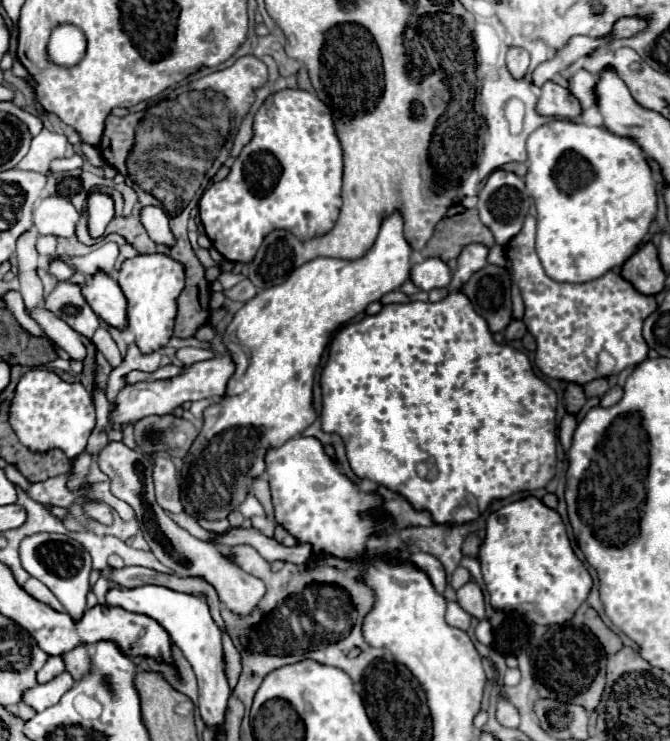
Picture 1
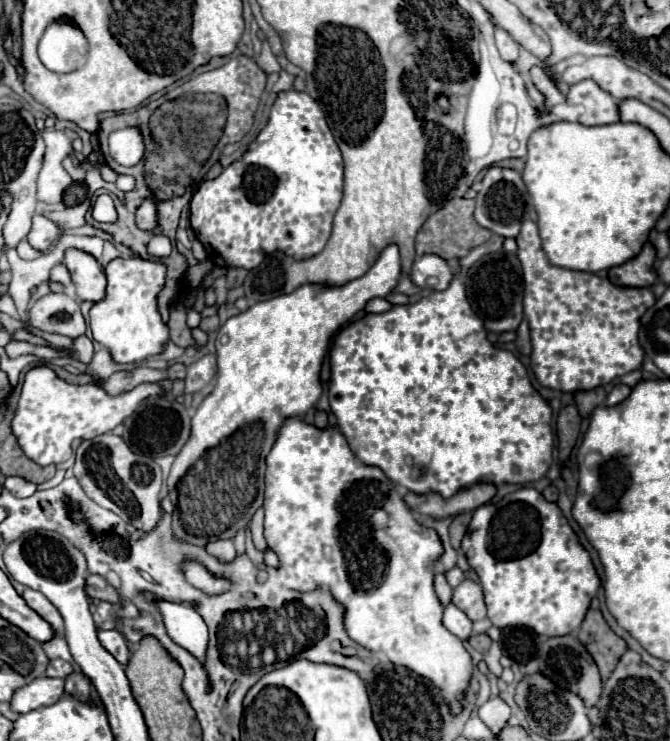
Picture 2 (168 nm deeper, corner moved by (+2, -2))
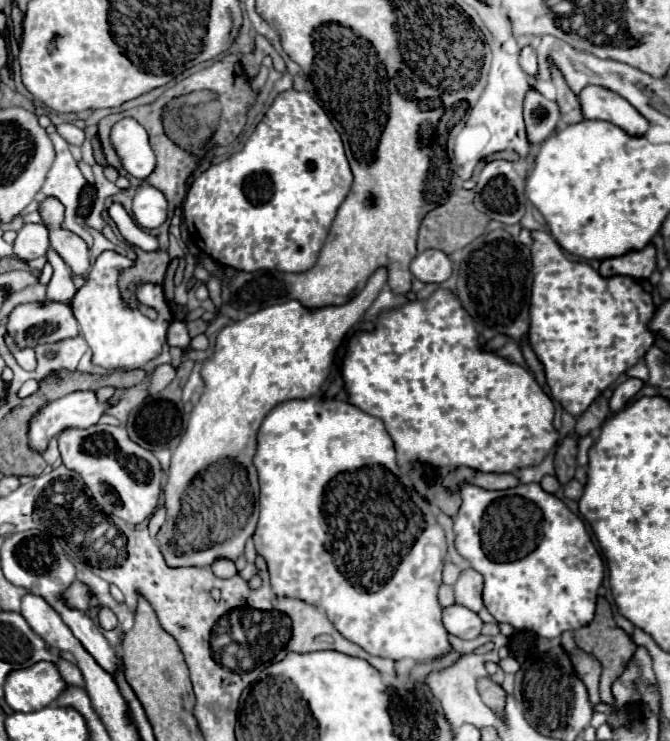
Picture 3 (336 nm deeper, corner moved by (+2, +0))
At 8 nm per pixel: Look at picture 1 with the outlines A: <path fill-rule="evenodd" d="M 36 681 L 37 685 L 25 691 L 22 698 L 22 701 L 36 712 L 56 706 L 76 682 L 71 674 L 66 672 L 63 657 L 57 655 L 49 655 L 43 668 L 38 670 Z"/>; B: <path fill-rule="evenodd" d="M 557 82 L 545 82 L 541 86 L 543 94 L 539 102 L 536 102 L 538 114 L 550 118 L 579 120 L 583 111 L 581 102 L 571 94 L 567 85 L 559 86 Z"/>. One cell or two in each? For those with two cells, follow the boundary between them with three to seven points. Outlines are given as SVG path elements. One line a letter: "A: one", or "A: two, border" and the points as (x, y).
A: two, border (65, 671), (61, 671), (44, 683), (38, 683)
B: one

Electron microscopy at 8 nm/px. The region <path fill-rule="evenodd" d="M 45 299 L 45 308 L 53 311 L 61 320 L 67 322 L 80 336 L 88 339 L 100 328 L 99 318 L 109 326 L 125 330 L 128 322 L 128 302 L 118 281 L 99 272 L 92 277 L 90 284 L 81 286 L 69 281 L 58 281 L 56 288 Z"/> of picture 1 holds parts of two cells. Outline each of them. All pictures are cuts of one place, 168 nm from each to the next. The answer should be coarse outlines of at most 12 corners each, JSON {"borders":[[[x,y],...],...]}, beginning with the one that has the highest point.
{"borders":[[[99,272],[82,293],[97,317],[126,329],[128,302]],[[58,281],[45,308],[88,339],[100,328],[82,286]]]}

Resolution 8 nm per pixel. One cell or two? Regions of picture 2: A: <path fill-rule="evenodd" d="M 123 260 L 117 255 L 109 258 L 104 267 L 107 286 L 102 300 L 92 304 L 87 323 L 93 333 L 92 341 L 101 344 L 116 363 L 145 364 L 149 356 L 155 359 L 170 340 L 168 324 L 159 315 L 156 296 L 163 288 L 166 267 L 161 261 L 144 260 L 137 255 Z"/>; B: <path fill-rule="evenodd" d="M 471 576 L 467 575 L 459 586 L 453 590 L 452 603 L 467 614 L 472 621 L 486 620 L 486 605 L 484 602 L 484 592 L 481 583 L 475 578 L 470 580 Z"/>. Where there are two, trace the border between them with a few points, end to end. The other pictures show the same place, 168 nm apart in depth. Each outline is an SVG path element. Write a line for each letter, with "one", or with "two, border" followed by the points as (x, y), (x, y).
A: one
B: one

